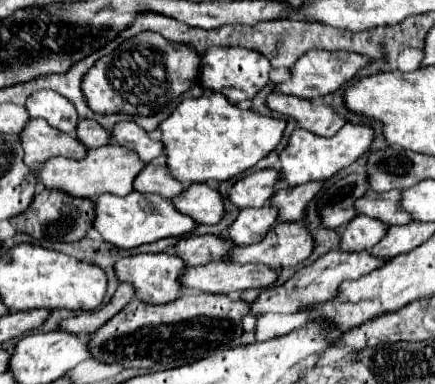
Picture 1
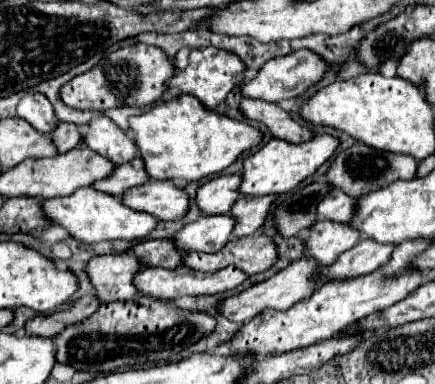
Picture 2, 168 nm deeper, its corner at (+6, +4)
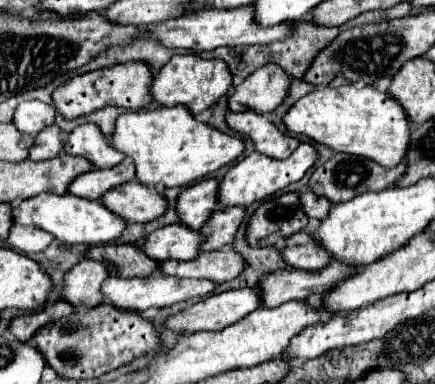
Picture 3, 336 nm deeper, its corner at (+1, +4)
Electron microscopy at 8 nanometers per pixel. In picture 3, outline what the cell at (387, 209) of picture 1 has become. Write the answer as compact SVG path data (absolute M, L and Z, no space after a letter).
M301 191L299 201L301 201L301 207L307 217L321 219L321 217L325 217L325 213L329 213L331 203L325 201L325 197L317 197L313 191Z

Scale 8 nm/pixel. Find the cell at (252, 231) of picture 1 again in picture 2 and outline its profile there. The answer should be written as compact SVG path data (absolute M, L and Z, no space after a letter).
M204 215L178 231L174 241L182 251L216 253L218 249L224 249L224 245L232 239L236 223L238 221L232 215Z

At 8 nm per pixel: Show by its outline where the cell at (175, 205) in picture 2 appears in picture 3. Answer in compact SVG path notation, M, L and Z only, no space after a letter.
M127 181L103 193L101 203L127 223L149 223L165 213L167 201L155 189Z

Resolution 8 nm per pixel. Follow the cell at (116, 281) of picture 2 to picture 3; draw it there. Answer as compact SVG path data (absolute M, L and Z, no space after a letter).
M81 259L75 267L71 267L63 277L61 299L71 303L73 307L95 307L101 303L101 281L107 279L107 269L99 261Z

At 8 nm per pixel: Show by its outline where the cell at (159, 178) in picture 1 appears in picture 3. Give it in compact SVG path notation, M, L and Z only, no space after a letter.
M123 161L115 167L109 169L91 169L89 173L79 175L75 181L69 185L69 193L85 199L99 199L107 189L117 187L125 181L133 179L133 163Z

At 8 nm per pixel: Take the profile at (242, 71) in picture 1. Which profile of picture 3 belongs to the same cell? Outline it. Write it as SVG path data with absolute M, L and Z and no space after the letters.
M195 53L187 55L175 55L167 65L161 67L159 73L153 73L149 93L153 101L159 103L159 107L175 107L185 105L193 113L201 113L213 103L217 103L231 87L231 73L227 65L221 59L201 59Z

